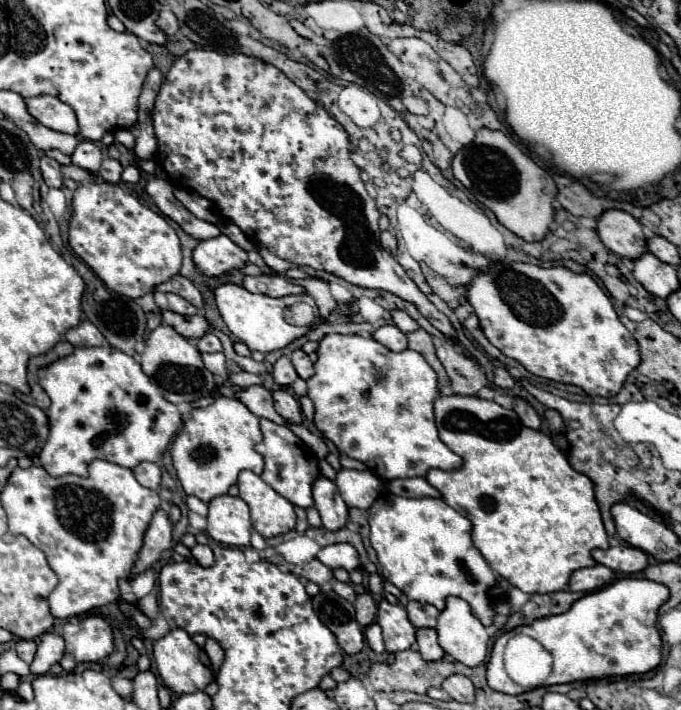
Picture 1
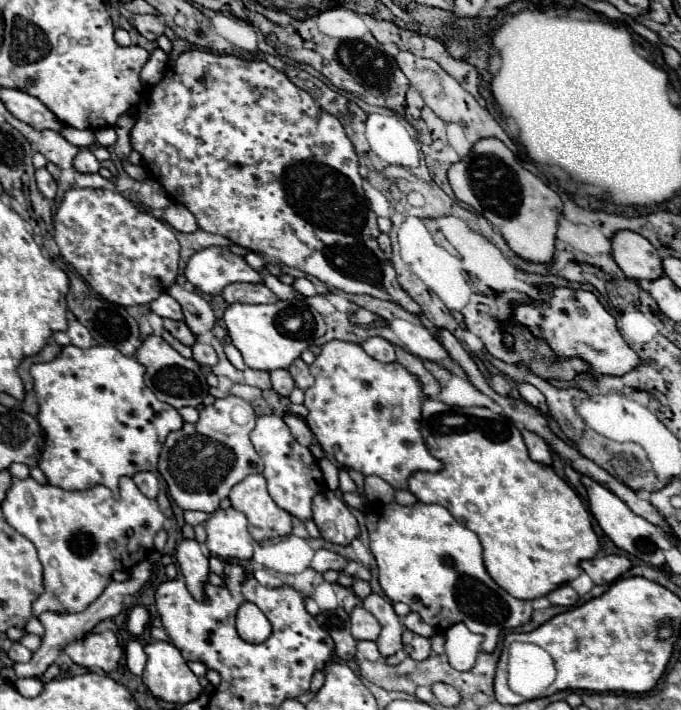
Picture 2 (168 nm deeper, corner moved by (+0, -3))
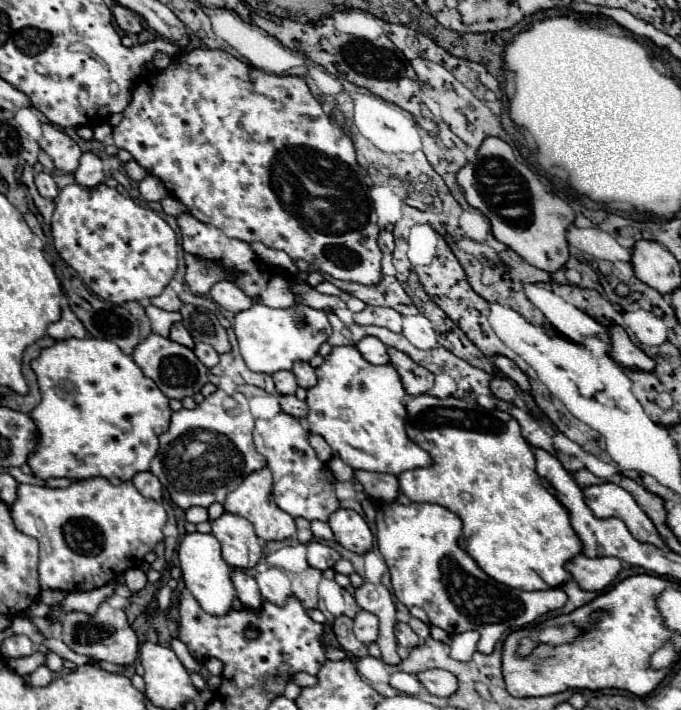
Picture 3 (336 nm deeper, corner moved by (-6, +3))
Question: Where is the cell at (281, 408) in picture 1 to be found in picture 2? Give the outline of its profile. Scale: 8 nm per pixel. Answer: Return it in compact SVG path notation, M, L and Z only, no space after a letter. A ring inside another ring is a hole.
M285 414L283 416L283 420L285 420L285 424L289 426L289 430L291 430L291 434L295 436L295 440L299 440L299 444L303 444L303 446L311 446L313 444L313 432L307 428L307 424L305 424L305 420L303 418L299 418L299 416L295 416L295 414Z

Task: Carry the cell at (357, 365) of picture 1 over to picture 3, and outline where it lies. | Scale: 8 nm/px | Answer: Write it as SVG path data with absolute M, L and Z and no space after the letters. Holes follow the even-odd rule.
M335 346L329 356L325 356L325 362L317 368L317 386L307 390L307 404L309 404L309 414L305 416L307 430L313 434L321 434L331 450L351 468L359 470L371 470L371 472L387 472L393 476L399 476L405 470L421 468L421 466L431 466L433 460L431 456L419 448L415 442L409 440L405 432L405 420L407 420L407 408L405 408L405 398L407 392L403 388L401 376L395 370L393 364L383 364L375 366L367 362L357 346Z

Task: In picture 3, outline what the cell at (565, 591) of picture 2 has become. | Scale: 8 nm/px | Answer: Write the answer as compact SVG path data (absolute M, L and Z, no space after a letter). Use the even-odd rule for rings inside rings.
M399 502L377 504L377 544L389 566L391 586L399 602L421 606L431 624L443 628L447 634L477 630L481 634L479 652L491 654L503 632L525 628L541 614L559 610L567 602L561 588L547 588L541 592L511 590L487 576L467 550L459 546L463 534L461 518L441 504L413 502L403 506Z

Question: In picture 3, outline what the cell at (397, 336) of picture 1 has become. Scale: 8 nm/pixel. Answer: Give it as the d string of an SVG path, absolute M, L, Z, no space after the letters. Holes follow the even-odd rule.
M365 336L361 342L357 342L357 348L367 362L373 362L373 364L387 364L389 362L387 346L375 336Z

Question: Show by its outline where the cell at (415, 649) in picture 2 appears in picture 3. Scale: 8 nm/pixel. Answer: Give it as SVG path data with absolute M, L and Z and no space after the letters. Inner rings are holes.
M397 624L395 634L397 634L399 644L401 644L401 646L405 646L405 648L415 648L415 646L419 646L419 644L421 644L421 638L411 630L411 626L409 626L409 624Z

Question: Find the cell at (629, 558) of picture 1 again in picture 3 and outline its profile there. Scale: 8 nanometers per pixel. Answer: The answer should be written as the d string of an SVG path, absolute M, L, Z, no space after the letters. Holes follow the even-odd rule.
M577 554L575 558L571 558L565 564L565 568L571 572L573 580L583 590L593 590L593 592L605 590L615 580L621 566L623 566L623 562L619 558L613 558L613 556L589 558L585 554Z

